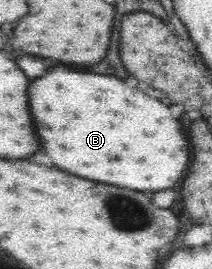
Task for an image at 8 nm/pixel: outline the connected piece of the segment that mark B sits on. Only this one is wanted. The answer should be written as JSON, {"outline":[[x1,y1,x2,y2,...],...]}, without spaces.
{"outline":[[52,68,28,86,30,116,36,134,56,168,138,192,158,192,178,184,188,168,190,146,170,110,104,74]]}

